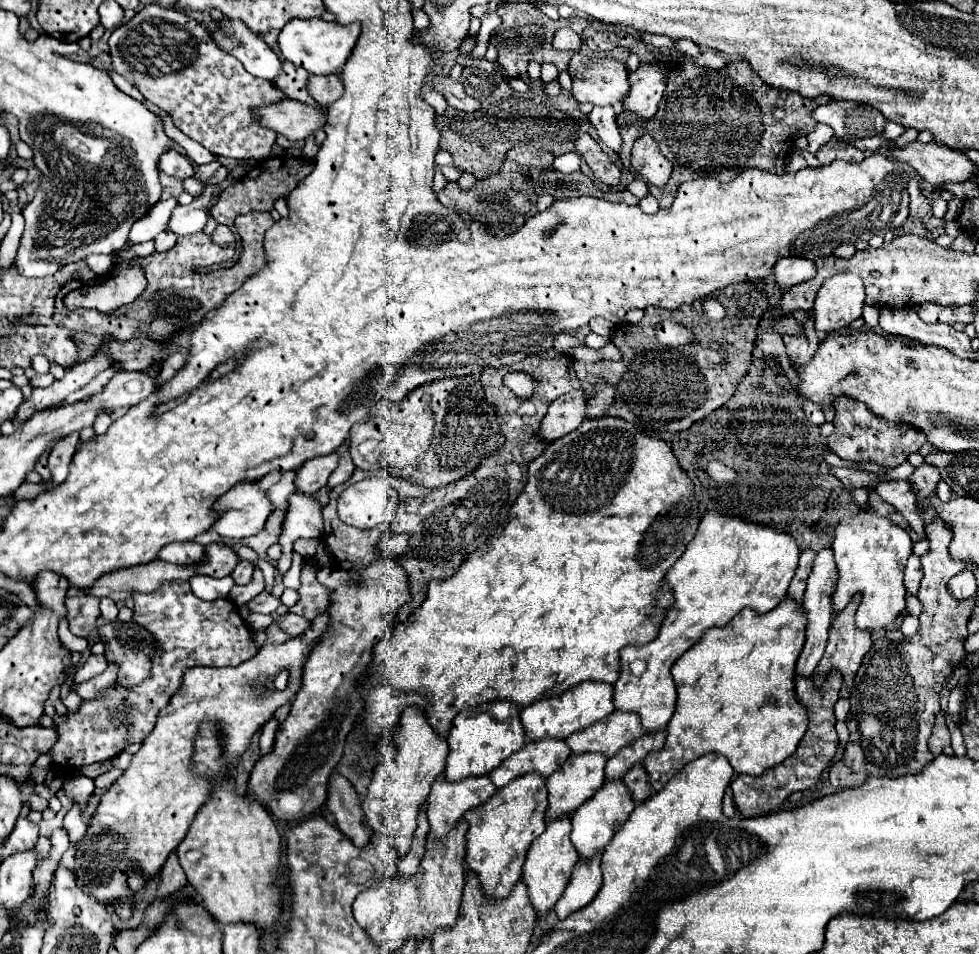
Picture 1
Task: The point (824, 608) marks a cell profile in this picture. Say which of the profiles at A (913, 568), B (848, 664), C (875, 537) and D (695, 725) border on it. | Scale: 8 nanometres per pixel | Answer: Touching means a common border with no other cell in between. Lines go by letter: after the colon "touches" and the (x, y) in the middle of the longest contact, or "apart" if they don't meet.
A: apart
B: touches (824, 648)
C: touches (837, 579)
D: touches (805, 636)

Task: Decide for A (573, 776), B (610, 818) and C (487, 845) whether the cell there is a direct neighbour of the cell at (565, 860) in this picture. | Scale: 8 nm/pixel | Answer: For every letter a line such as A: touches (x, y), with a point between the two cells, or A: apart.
A: touches (559, 816)
B: touches (571, 839)
C: touches (529, 848)

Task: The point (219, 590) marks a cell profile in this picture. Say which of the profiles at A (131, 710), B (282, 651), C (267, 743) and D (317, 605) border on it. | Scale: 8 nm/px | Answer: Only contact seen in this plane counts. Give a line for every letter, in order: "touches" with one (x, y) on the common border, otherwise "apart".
A: touches (202, 598)
B: apart
C: apart
D: apart

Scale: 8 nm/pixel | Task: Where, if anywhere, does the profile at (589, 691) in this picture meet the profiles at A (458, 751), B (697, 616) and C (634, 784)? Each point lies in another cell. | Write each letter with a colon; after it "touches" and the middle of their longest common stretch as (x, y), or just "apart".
A: touches (523, 725)
B: touches (613, 697)
C: apart

